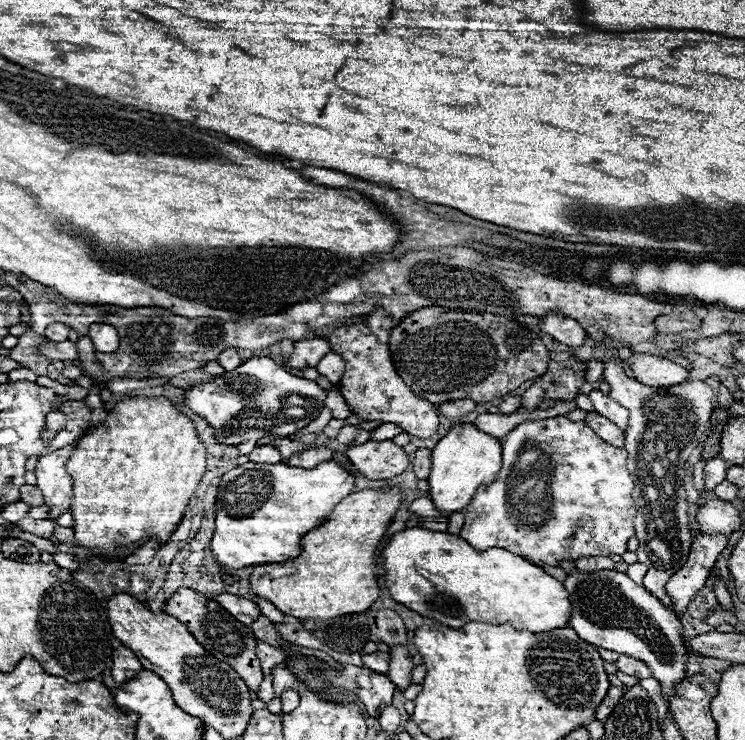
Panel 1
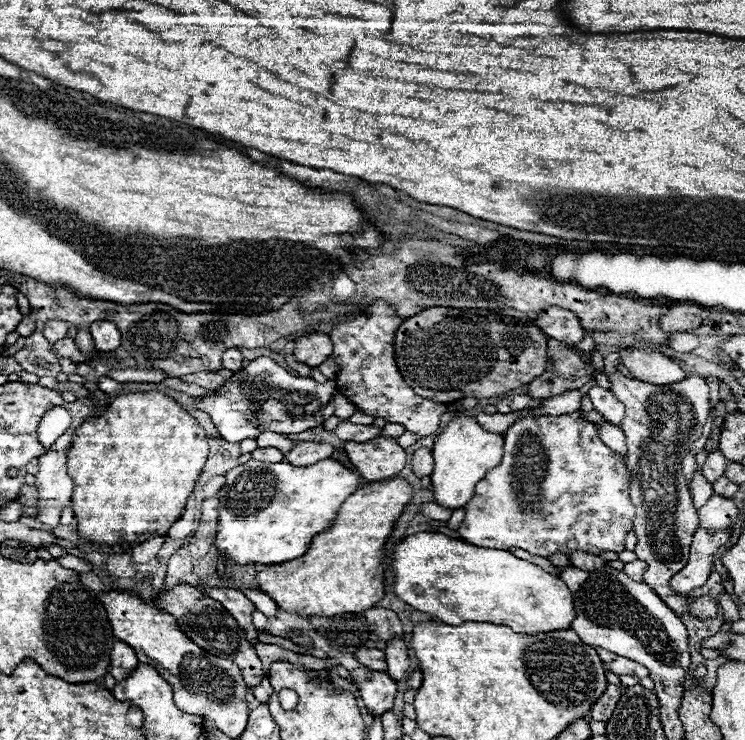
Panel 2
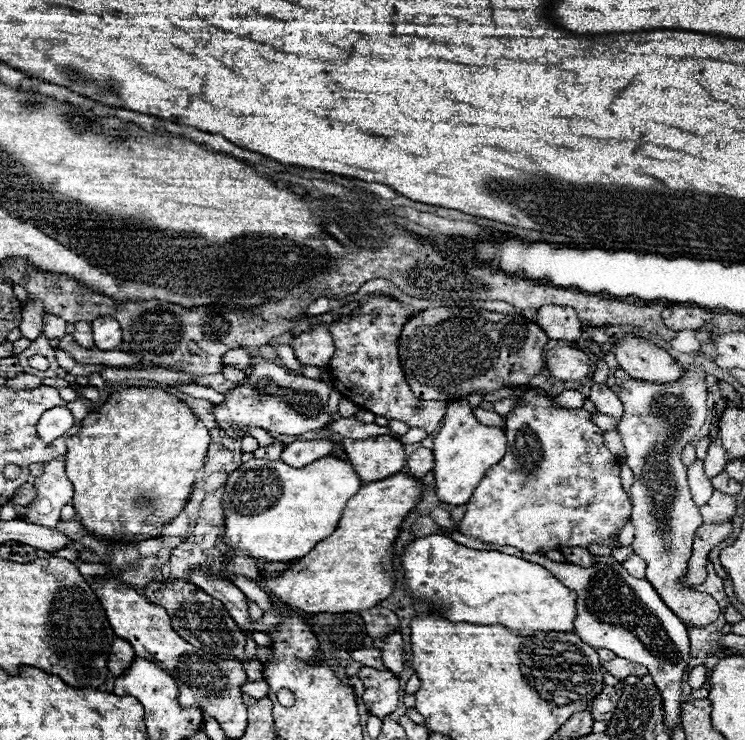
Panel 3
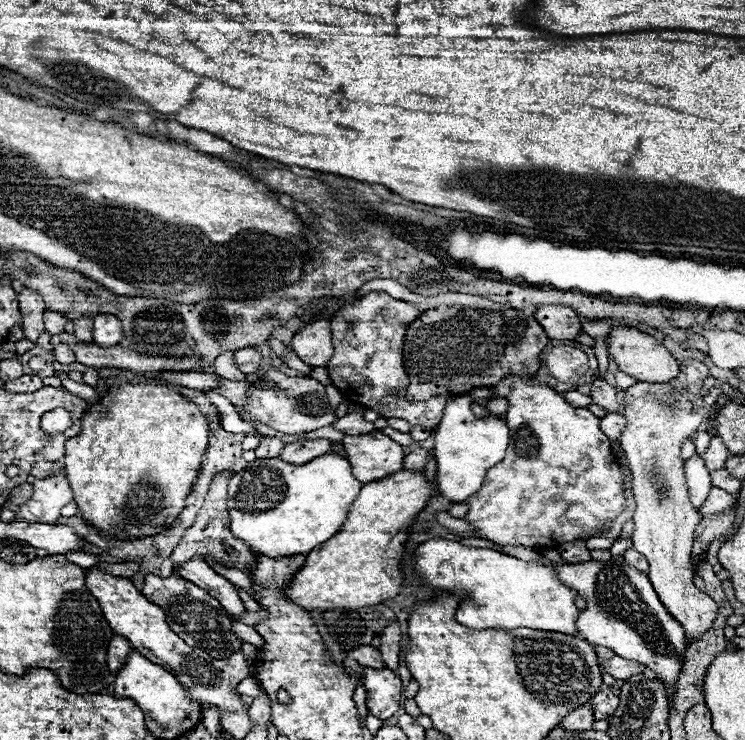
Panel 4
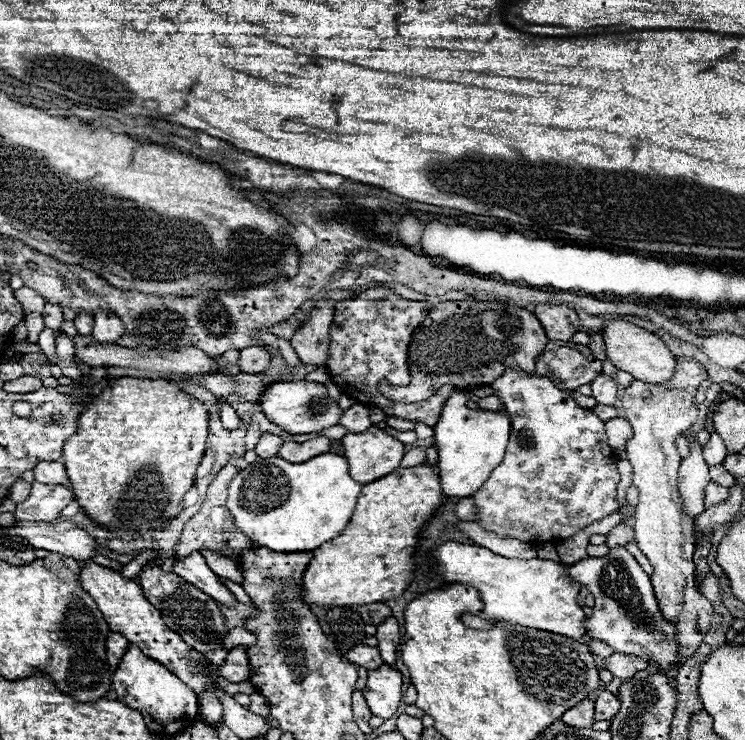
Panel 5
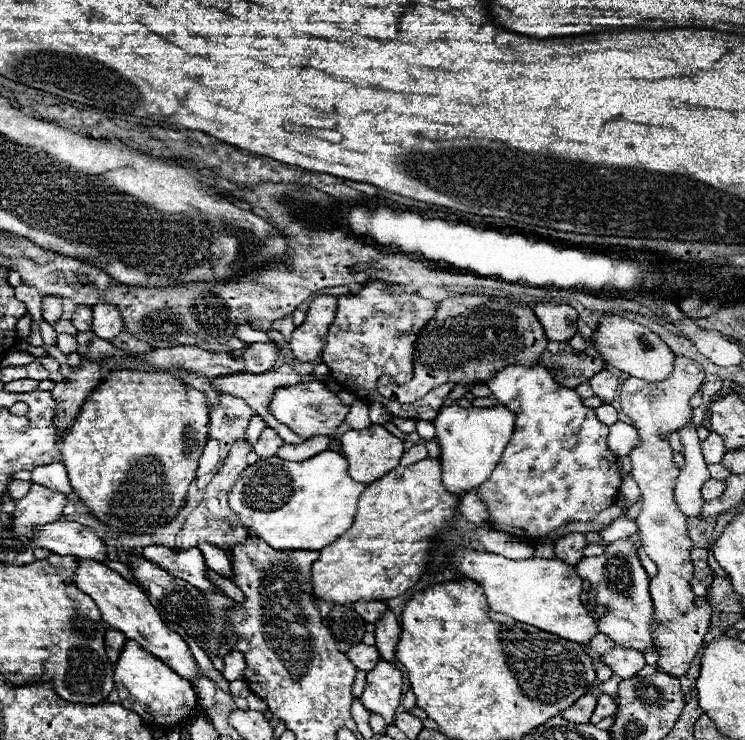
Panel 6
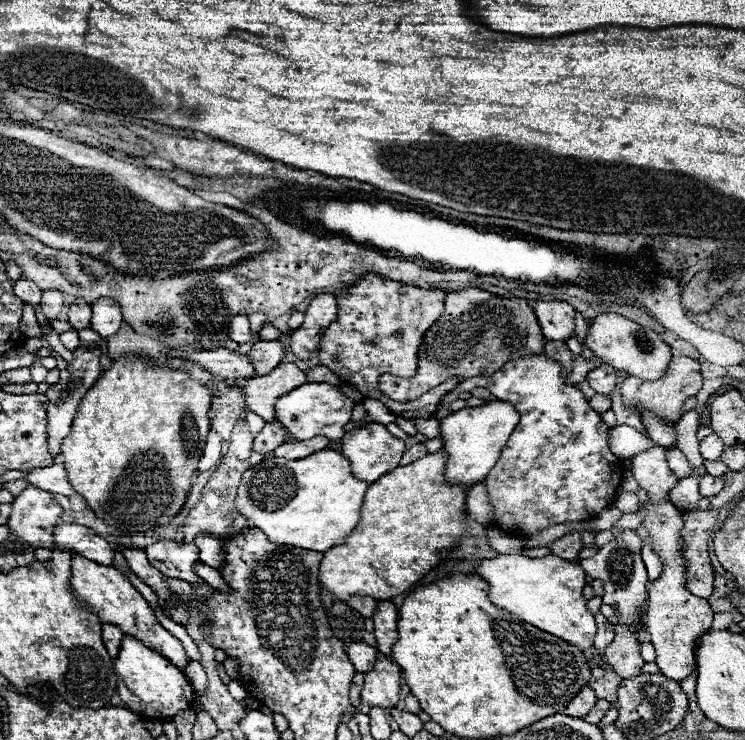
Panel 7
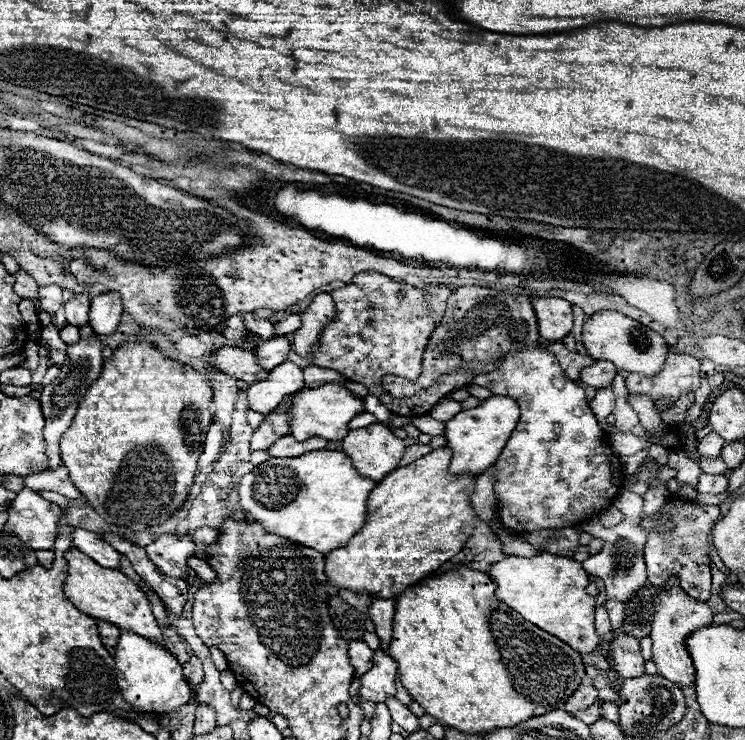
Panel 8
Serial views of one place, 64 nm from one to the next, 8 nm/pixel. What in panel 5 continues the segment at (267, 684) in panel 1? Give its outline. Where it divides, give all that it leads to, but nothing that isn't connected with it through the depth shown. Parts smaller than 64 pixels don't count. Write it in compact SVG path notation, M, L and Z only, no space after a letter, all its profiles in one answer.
M214 676L214 678L218 680L218 684L222 684L222 688L226 688L226 690L232 692L232 694L248 694L248 696L256 694L256 688L250 684L250 680L244 680L244 682L240 682L240 684L228 684L228 682L224 682L220 676Z

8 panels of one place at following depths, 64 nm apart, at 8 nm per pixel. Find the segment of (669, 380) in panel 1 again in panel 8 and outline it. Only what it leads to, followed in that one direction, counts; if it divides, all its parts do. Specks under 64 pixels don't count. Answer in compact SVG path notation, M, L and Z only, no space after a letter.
M602 310L596 312L588 318L582 330L582 342L588 350L588 354L596 360L608 360L612 362L618 370L628 370L636 374L644 374L646 378L654 378L656 374L662 372L662 366L668 356L668 344L666 340L656 334L654 330L634 322L632 318L614 312L614 310Z

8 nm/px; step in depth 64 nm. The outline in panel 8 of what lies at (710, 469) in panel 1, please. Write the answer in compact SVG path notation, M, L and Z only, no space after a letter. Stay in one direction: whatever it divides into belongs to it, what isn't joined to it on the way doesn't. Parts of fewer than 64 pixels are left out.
M710 432L706 438L698 442L698 454L702 458L718 458L722 448L724 448L724 440L714 432Z

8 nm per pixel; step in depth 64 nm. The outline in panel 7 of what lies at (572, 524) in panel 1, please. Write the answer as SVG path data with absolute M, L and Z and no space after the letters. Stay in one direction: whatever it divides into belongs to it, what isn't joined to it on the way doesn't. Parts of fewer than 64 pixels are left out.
M544 354L526 356L526 360L514 360L510 364L504 364L502 370L498 370L494 376L464 380L442 398L442 406L450 406L460 398L462 392L470 392L478 386L488 388L498 400L514 404L520 414L520 422L504 446L500 460L484 478L486 492L494 508L494 522L502 530L536 534L554 524L592 520L600 514L600 510L608 508L616 500L616 488L622 482L624 466L620 466L620 458L614 456L608 448L610 428L600 420L598 412L588 406L588 400L582 396L582 392L562 380L558 362L546 358Z

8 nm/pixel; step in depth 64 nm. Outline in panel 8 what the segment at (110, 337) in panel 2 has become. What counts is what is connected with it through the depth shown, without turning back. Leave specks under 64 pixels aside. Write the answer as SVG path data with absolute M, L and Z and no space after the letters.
M102 294L90 300L90 326L96 334L114 334L120 324L120 316L122 300L118 294Z

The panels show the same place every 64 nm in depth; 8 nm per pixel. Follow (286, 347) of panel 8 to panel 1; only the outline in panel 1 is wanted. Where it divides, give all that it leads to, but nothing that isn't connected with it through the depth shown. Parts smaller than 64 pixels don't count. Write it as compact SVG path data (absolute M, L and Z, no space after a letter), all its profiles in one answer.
M224 350L220 356L218 356L218 362L224 370L234 370L238 364L240 364L240 358L236 354L236 350Z

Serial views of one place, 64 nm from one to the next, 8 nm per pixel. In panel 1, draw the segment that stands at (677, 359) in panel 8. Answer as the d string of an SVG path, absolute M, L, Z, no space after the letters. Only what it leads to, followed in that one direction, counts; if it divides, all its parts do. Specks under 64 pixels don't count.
M620 358L604 362L604 380L610 384L610 398L630 412L624 448L628 450L628 470L634 476L632 498L638 510L634 518L634 528L640 540L636 554L638 562L648 566L644 588L650 590L660 602L670 606L664 586L668 578L682 568L690 554L690 518L686 512L684 464L698 446L704 424L710 420L712 388L698 380L690 380L674 388L646 388L624 374Z

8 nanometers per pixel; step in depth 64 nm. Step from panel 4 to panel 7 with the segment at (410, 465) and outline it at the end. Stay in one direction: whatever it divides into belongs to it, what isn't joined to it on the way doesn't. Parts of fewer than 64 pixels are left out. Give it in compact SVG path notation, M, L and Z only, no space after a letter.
M414 444L414 446L410 446L410 448L404 452L404 456L402 456L402 460L400 460L400 466L412 464L412 462L416 462L416 460L424 458L426 454L428 454L428 450L426 450L426 446L424 446L424 444Z

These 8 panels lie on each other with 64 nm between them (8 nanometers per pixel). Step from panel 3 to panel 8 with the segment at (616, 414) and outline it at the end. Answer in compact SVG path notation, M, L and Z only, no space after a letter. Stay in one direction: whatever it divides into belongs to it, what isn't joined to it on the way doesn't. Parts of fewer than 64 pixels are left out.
M600 360L594 366L584 368L582 374L580 374L582 382L586 382L588 386L592 386L596 390L602 390L602 388L612 386L614 376L616 376L616 368L614 368L614 364L606 364L606 360L604 362Z

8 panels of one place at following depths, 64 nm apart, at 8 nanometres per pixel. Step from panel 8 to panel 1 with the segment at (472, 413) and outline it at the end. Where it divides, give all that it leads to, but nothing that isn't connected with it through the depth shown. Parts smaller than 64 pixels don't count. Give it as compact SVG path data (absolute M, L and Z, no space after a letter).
M456 424L432 450L430 500L434 508L446 514L464 510L480 486L492 484L502 468L502 446L490 434L480 432L474 424Z

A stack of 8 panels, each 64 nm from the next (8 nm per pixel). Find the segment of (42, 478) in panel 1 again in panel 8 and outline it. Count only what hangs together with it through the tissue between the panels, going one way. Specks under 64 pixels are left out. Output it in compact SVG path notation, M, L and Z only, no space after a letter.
M24 488L12 500L8 514L8 522L2 528L4 532L18 536L34 550L54 550L62 516L62 510L54 502L44 500L36 490Z

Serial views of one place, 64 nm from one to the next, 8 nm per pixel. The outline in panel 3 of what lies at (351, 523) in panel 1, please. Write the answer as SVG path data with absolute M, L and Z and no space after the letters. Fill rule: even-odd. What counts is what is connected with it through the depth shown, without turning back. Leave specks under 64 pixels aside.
M402 472L384 478L382 482L364 484L354 494L338 528L320 540L304 558L294 562L280 576L264 576L262 582L284 606L298 608L306 614L318 612L362 612L386 600L394 588L394 540L400 522L416 506L422 492L422 482ZM388 556L388 560L386 560Z

